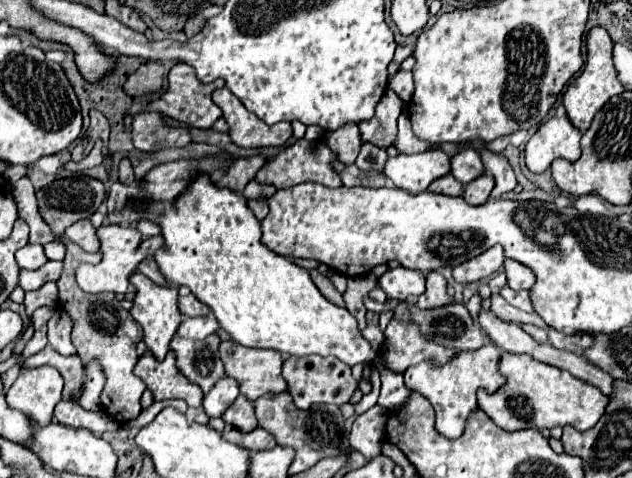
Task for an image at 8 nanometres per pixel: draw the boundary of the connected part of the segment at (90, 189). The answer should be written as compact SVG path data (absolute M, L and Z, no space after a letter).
M68 176L68 178L58 178L52 184L48 184L46 188L36 192L38 198L38 208L42 218L46 220L46 224L54 230L54 234L62 234L66 230L66 226L82 220L82 218L90 218L98 206L104 202L104 186L100 180L90 178L90 176Z

